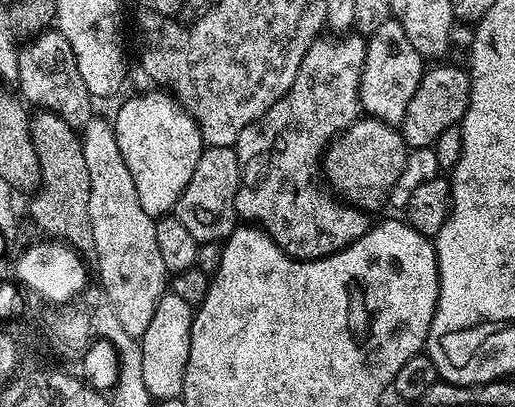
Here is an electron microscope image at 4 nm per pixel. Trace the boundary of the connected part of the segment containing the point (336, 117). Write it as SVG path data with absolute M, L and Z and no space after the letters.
M357 32L319 37L312 48L304 52L304 60L300 60L292 88L288 88L286 95L276 100L276 104L272 104L272 108L268 108L264 116L248 124L248 128L240 132L236 143L238 191L234 197L234 207L239 219L263 230L287 256L299 258L301 262L327 258L348 248L356 240L360 240L360 236L367 234L372 225L371 215L367 211L350 205L320 181L322 155L325 154L326 147L353 122L358 121L363 113L360 104L360 76L365 55L366 38Z

